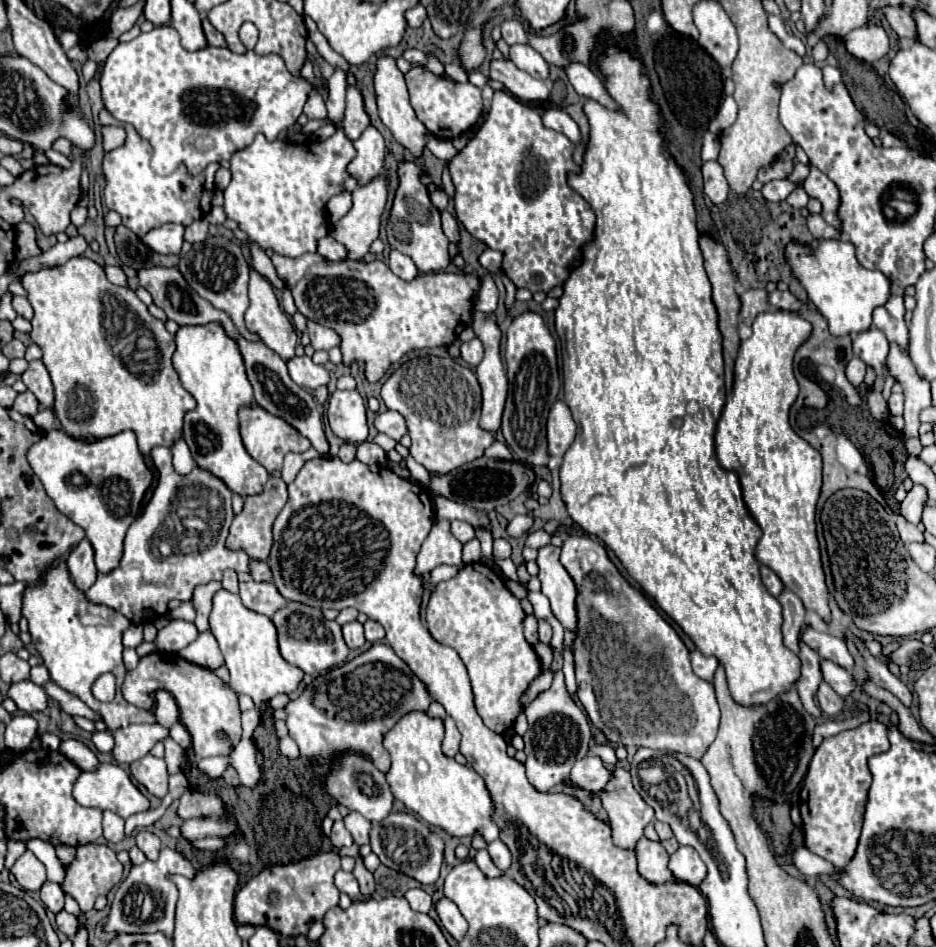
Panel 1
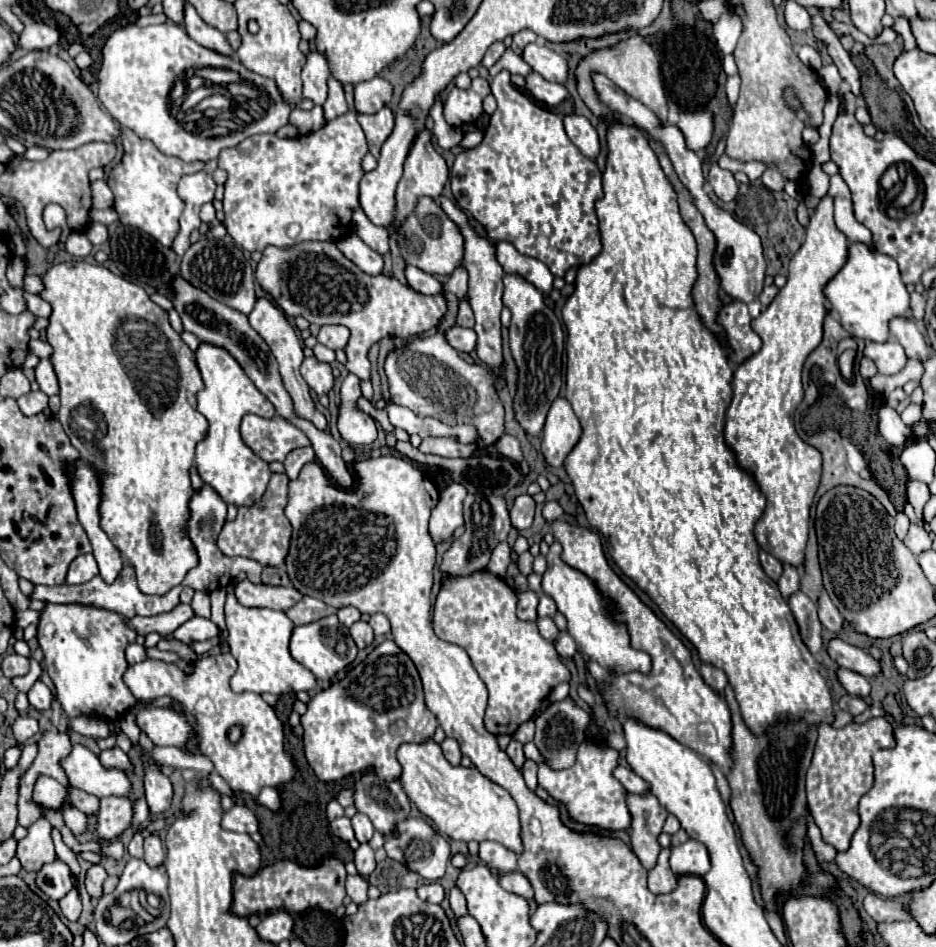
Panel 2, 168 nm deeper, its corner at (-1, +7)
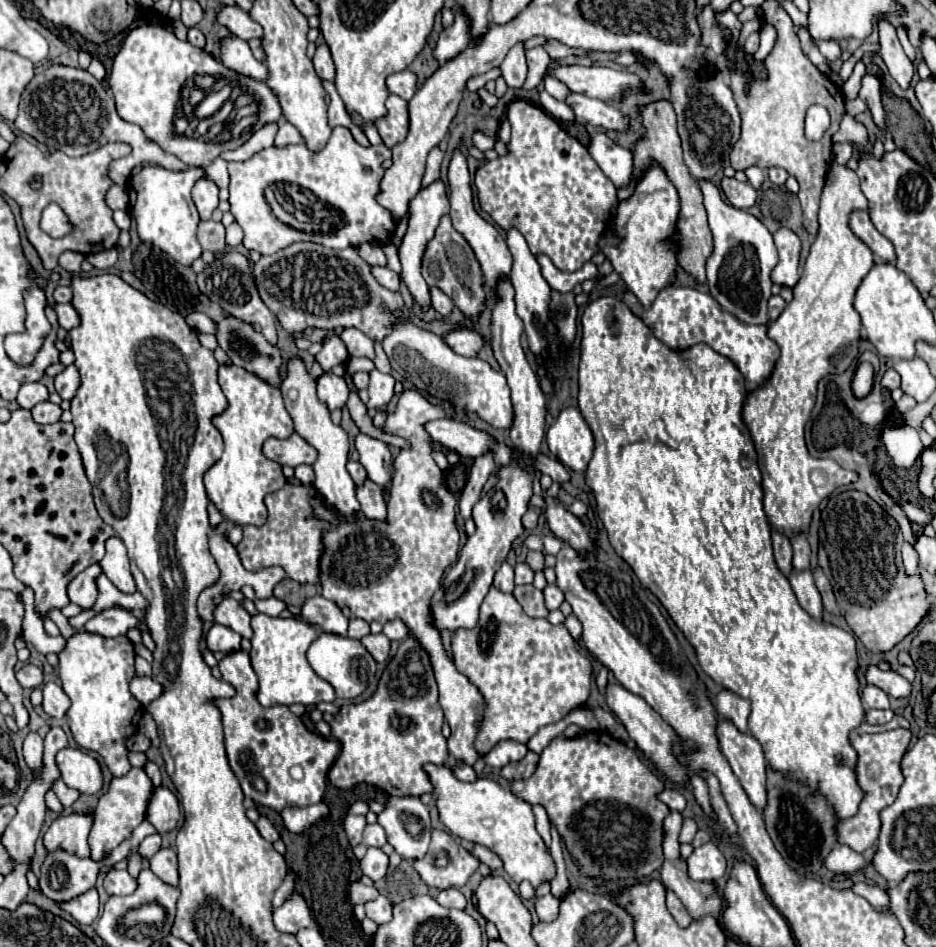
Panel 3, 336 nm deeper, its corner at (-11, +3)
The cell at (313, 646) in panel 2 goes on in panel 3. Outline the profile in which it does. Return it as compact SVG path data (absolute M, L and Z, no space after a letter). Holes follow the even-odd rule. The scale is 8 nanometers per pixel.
M321 633L307 651L307 661L313 667L313 671L329 681L335 689L335 693L343 699L353 699L365 691L367 679L375 675L377 663L373 657L369 657L369 651L361 645L361 641L353 641L351 637L341 637L339 633Z

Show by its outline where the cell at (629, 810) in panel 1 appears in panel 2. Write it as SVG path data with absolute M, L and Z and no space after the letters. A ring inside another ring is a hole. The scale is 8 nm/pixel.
M629 793L627 805L631 811L631 845L635 855L639 857L641 865L649 871L655 867L661 845L659 845L659 835L663 831L667 811L665 807L659 805L659 799L655 795L651 797L635 797L635 793Z

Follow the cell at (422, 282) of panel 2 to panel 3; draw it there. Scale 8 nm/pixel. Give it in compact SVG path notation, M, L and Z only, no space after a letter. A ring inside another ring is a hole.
M429 287L429 293L431 293L431 305L433 305L433 309L437 311L437 313L441 313L441 315L451 315L451 309L453 309L453 301L445 295L445 293L441 293L441 289L437 289L437 287Z

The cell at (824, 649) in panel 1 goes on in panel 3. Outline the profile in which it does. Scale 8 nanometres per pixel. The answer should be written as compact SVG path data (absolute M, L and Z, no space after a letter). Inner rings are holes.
M867 665L865 669L867 683L883 689L891 697L907 697L911 693L911 683L895 671L881 671L877 665Z

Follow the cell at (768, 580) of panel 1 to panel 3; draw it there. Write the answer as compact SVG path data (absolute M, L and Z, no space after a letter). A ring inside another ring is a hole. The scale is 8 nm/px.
M773 531L773 555L775 555L775 563L779 567L779 571L789 577L791 575L791 557L793 557L793 551L791 551L791 541L787 537L783 537L781 533Z

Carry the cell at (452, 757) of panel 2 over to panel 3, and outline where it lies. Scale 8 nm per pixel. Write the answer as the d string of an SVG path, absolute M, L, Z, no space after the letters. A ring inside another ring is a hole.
M457 761L457 763L455 763L453 773L455 773L455 777L461 779L461 781L475 781L475 779L477 779L473 767L471 767L471 765L465 765L463 761Z

